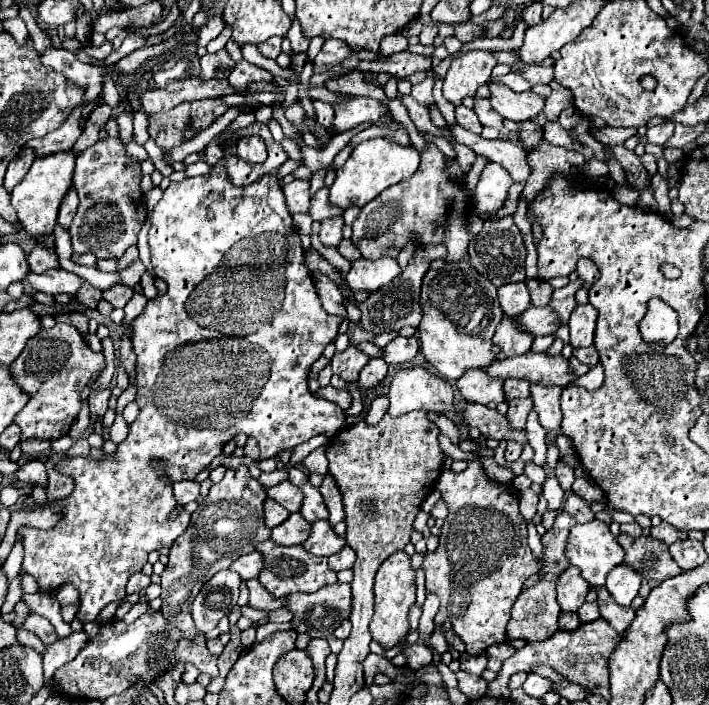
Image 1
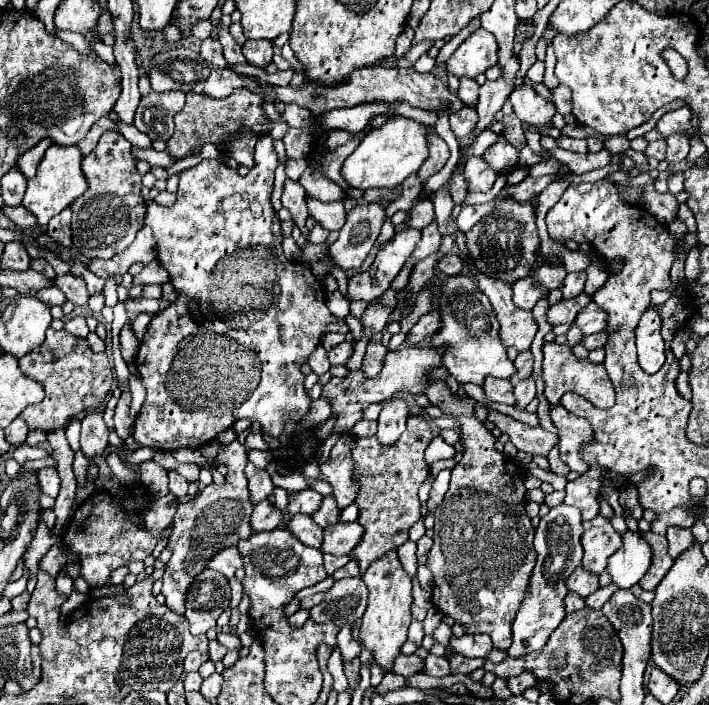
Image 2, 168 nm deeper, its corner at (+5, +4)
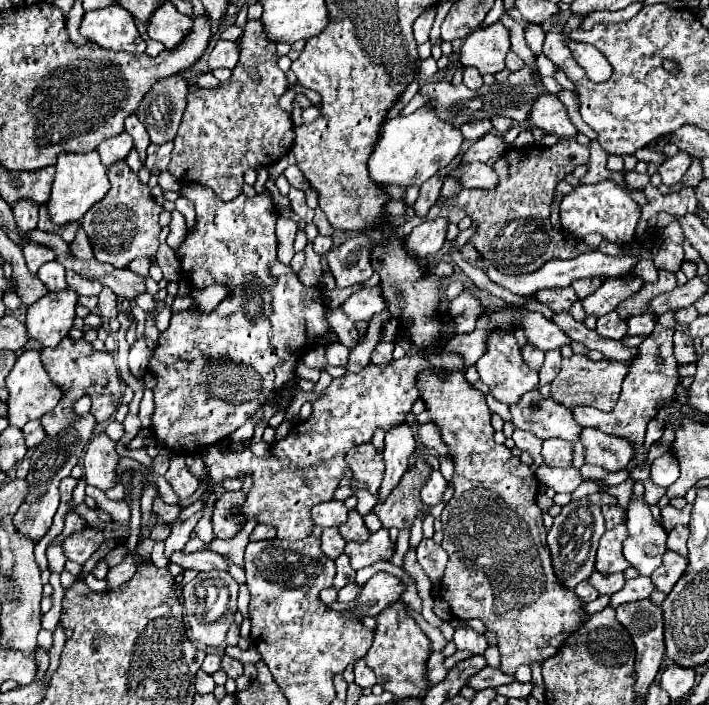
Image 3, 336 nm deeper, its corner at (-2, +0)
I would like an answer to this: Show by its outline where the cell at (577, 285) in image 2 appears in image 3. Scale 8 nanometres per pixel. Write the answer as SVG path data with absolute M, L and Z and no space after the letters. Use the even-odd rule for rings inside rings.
M595 277L595 279L577 279L575 283L571 283L571 287L575 289L579 299L585 299L587 295L591 295L599 285L601 285L599 277Z

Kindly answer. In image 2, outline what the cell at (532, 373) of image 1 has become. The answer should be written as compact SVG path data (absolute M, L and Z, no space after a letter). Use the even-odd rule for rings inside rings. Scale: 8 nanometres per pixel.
M544 343L544 397L550 405L558 405L564 393L576 393L588 399L598 409L610 409L614 405L614 387L604 371L604 365L596 365L588 359L576 359L570 345L558 343Z

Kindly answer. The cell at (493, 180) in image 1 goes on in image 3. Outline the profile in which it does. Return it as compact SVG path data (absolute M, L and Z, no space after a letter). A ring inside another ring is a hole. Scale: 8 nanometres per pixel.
M471 163L455 169L455 175L463 183L463 187L469 189L495 189L499 185L499 179L487 163Z

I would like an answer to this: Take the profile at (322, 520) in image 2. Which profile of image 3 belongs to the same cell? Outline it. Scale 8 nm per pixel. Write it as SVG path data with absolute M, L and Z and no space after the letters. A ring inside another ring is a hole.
M349 509L347 521L339 525L339 533L345 541L363 541L369 535L369 529L363 523L363 517L357 513L357 509Z

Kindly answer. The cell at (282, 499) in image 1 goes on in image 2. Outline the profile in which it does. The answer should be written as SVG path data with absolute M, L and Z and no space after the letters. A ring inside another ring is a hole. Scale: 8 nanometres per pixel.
M306 489L306 491L292 491L288 493L288 511L294 513L304 513L304 515L312 515L312 511L316 511L316 507L320 507L322 503L322 495L316 493L314 489Z

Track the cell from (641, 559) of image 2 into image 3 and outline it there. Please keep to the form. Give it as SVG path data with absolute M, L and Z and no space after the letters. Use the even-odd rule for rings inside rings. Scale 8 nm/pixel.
M643 497L629 503L625 525L629 529L629 535L623 541L623 555L631 563L631 567L639 571L639 575L649 577L659 567L667 551L667 533L651 517L649 505L643 501Z

